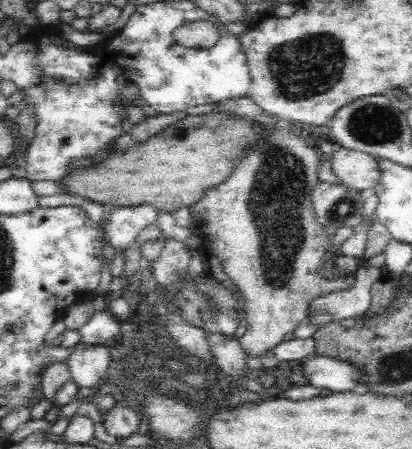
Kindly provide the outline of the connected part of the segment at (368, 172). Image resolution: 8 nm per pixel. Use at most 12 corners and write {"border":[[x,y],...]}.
{"border":[[340,148],[328,159],[338,184],[374,191],[381,168],[373,156]]}

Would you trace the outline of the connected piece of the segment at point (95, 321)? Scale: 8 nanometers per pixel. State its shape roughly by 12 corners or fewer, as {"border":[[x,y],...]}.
{"border":[[108,310],[77,330],[79,341],[106,345],[120,334]]}

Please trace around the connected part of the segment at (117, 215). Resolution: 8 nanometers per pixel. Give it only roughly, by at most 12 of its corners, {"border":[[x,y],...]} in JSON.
{"border":[[152,206],[109,209],[104,230],[122,255],[155,224]]}

